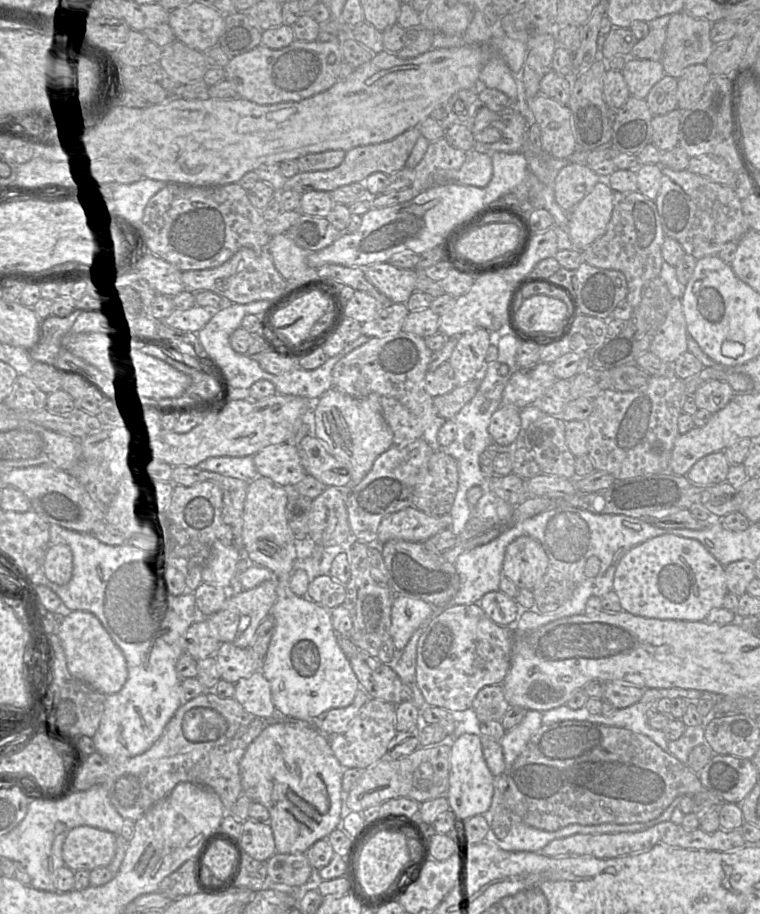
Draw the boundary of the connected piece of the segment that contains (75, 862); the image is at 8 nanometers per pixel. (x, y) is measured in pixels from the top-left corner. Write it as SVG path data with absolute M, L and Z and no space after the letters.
M91 826L73 828L63 847L64 865L73 871L92 871L107 867L116 851L116 835Z

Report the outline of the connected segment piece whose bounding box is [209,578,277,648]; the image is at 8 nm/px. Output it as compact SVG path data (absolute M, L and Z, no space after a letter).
M273 578L249 590L229 592L229 597L222 608L209 617L215 625L220 642L230 642L240 648L251 648L260 623L268 614L271 614L277 600L276 588L277 584Z

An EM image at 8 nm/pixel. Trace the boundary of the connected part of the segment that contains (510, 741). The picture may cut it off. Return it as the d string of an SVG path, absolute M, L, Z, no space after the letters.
M527 710L522 721L514 728L507 730L500 741L503 750L505 768L510 769L529 739L542 726L543 712Z

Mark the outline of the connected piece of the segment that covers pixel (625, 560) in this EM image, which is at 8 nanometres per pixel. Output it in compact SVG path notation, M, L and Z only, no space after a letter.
M664 534L630 549L619 561L613 580L623 611L656 619L705 621L714 608L721 608L727 594L725 567L697 540Z

